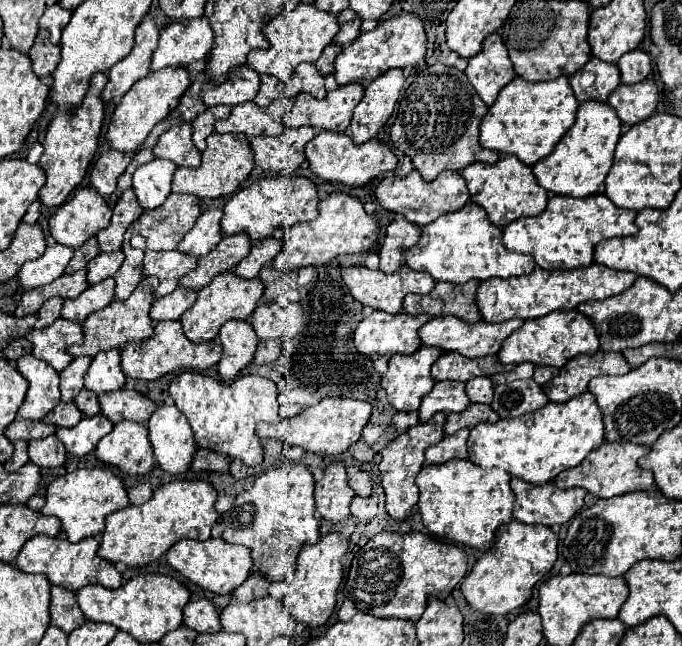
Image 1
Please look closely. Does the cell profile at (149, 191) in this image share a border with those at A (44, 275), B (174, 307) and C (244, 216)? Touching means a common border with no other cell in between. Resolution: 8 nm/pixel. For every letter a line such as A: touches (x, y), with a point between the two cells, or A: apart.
A: apart
B: apart
C: apart

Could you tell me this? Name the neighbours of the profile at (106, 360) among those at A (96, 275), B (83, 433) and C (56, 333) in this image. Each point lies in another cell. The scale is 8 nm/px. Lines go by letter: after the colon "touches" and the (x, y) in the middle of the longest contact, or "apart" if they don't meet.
A: apart
B: apart
C: apart

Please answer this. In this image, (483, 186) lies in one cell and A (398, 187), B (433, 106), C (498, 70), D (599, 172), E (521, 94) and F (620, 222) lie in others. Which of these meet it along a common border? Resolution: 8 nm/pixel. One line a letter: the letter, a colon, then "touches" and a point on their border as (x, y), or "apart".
A: touches (466, 185)
B: touches (481, 161)
C: apart
D: touches (538, 181)
E: touches (517, 157)
F: touches (528, 216)

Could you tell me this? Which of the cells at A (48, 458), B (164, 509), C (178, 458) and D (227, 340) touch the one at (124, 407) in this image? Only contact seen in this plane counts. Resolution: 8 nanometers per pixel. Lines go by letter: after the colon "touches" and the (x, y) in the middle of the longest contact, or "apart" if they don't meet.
A: apart
B: apart
C: touches (151, 414)
D: apart

